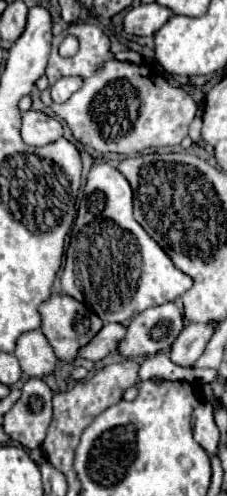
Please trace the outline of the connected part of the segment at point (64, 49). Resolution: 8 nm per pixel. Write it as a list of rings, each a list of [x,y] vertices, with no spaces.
[[[73,36],[67,37],[59,47],[59,54],[63,57],[73,56],[77,52],[79,42]]]

